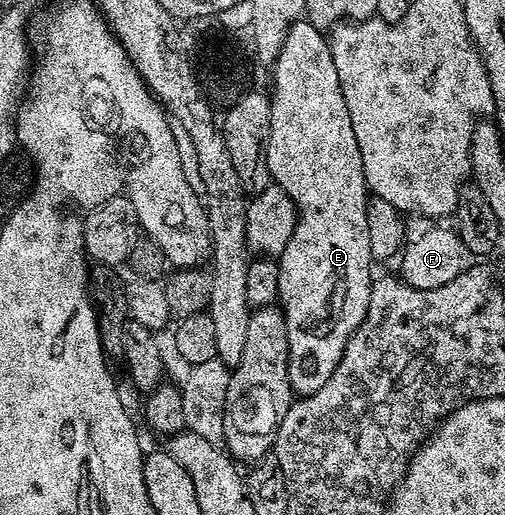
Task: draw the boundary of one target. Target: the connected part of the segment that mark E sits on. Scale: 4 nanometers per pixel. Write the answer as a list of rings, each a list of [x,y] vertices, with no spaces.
[[[306,19],[296,21],[291,26],[289,35],[277,55],[273,72],[275,72],[275,90],[270,90],[269,93],[271,98],[271,130],[267,144],[267,162],[269,163],[272,182],[280,185],[285,191],[285,195],[289,195],[289,199],[293,199],[295,210],[299,213],[293,231],[293,239],[289,239],[285,251],[277,259],[279,263],[278,300],[281,302],[287,338],[289,339],[289,383],[296,394],[306,395],[321,391],[321,387],[325,387],[325,383],[329,383],[329,375],[333,375],[337,363],[341,363],[341,355],[345,351],[353,331],[357,331],[357,327],[365,319],[365,311],[369,311],[369,295],[373,280],[373,274],[371,274],[373,260],[370,253],[369,219],[367,218],[369,190],[361,163],[361,151],[357,147],[357,138],[353,136],[353,122],[349,119],[349,107],[345,105],[345,95],[341,93],[337,79],[337,63],[333,63],[331,46],[324,30],[318,29]]]

